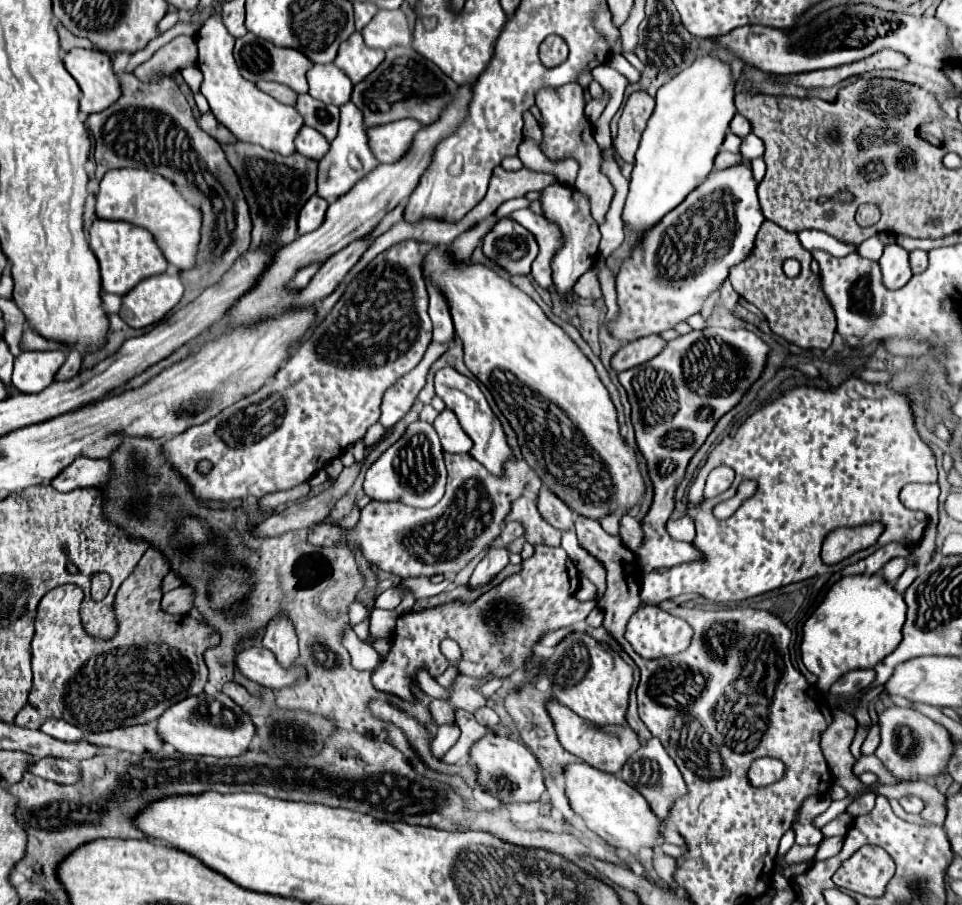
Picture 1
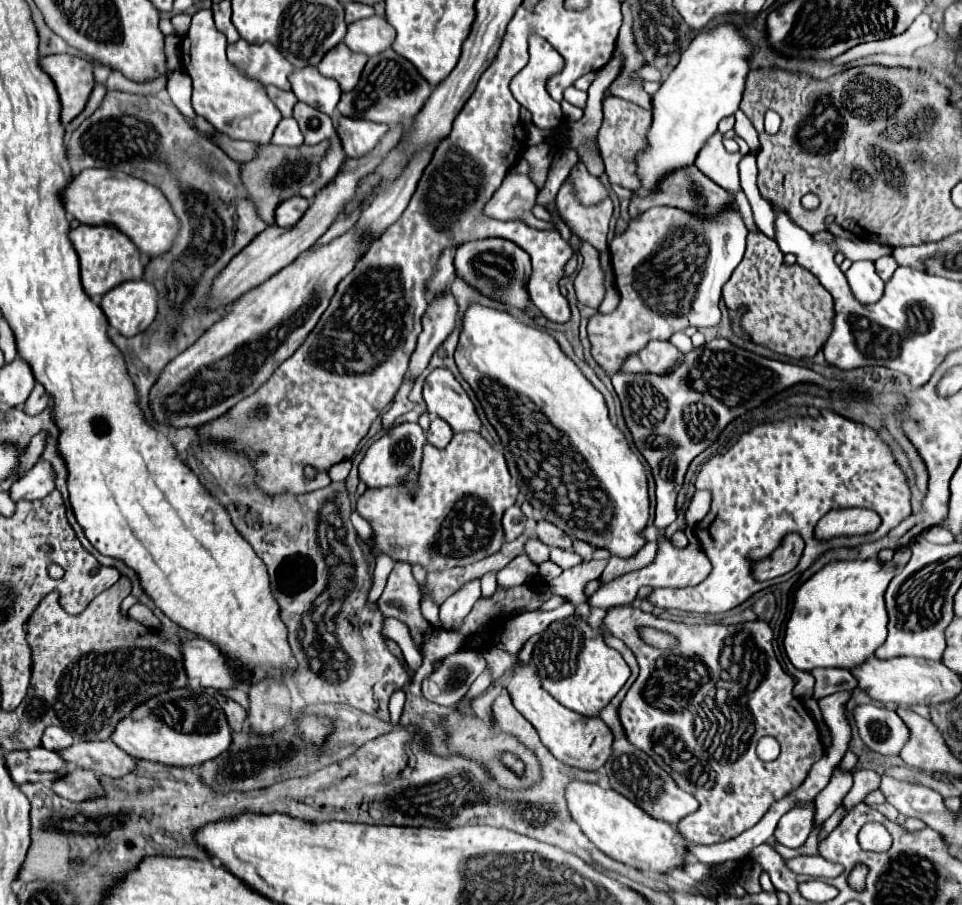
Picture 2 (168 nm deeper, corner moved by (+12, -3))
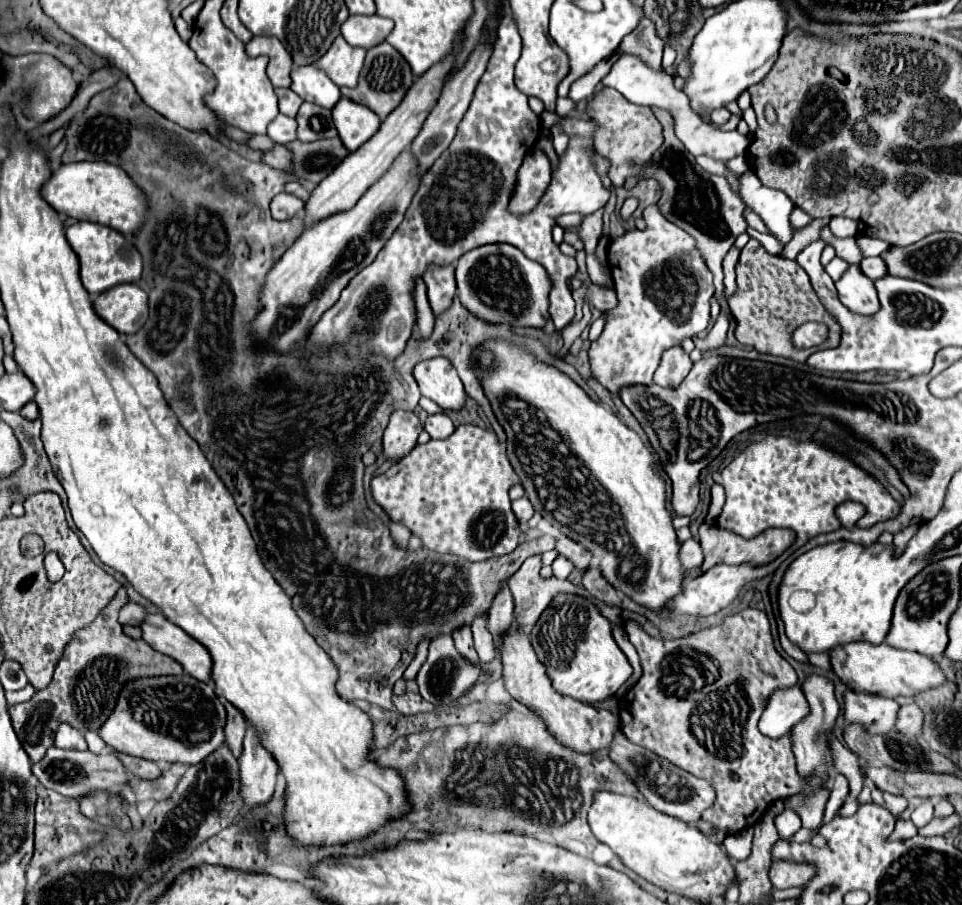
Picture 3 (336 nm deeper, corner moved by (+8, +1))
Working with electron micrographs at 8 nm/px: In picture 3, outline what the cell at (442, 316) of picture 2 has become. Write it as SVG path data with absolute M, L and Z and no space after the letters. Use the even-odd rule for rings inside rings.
M431 264L431 268L427 268L427 272L423 274L423 280L427 284L427 294L433 312L441 314L445 308L451 306L455 296L453 266L447 264L447 268L439 268L437 264Z

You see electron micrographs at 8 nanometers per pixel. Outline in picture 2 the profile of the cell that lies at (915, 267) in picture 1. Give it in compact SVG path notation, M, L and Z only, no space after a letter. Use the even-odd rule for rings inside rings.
M883 256L883 258L875 260L875 268L877 268L877 274L883 276L883 280L887 282L893 276L895 268L899 268L899 264L895 264L893 256Z

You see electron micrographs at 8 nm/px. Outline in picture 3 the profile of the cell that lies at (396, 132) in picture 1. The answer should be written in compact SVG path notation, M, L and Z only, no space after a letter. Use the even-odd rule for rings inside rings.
M341 98L333 106L333 124L345 148L349 148L349 152L355 152L377 132L377 128L381 126L381 120L367 106Z

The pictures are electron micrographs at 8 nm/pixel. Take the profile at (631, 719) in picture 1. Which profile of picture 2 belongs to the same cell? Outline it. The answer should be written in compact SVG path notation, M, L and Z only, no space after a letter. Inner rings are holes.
M615 698L615 700L611 700L609 702L609 706L605 706L603 710L601 710L601 720L611 728L611 732L615 734L615 736L625 736L625 732L623 732L623 726L621 726L621 722L619 722L619 716L617 716L617 708L619 708L619 698Z

